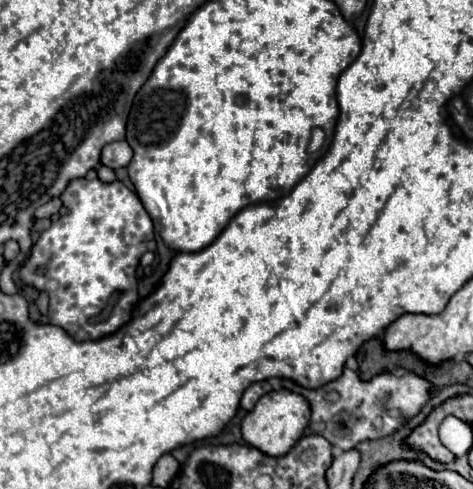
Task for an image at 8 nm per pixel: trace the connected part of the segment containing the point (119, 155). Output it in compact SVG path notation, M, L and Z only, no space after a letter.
M125 140L121 142L111 142L103 148L101 152L101 164L117 170L121 166L127 166L129 160L133 158L133 150L129 148L129 144Z

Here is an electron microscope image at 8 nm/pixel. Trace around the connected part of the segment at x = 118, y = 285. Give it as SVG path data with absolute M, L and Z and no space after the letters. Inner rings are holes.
M77 178L69 182L61 200L71 214L61 216L41 234L31 256L21 266L21 278L31 286L49 292L49 320L53 324L65 328L75 340L97 340L119 330L131 318L131 310L139 300L135 268L145 250L155 250L153 222L141 200L119 180L103 184L101 180Z

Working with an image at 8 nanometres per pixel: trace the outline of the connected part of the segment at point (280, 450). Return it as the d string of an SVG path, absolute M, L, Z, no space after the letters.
M287 390L271 392L265 394L245 416L245 420L241 422L241 434L249 446L265 452L267 456L285 456L285 452L289 452L293 444L297 444L297 440L303 436L303 430L309 424L309 416L309 404L303 396L291 394Z

